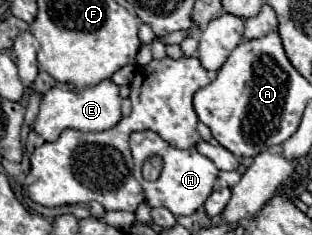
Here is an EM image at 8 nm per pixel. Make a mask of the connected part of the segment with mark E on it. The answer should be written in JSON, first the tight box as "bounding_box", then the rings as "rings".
{"bounding_box":[34,79,122,141],"rings":[[[110,79],[76,91],[64,91],[60,87],[52,87],[40,101],[40,113],[34,121],[34,131],[42,135],[46,141],[56,141],[64,129],[78,129],[78,131],[106,131],[112,129],[120,119],[120,105],[122,97],[118,93],[118,85]]]}

